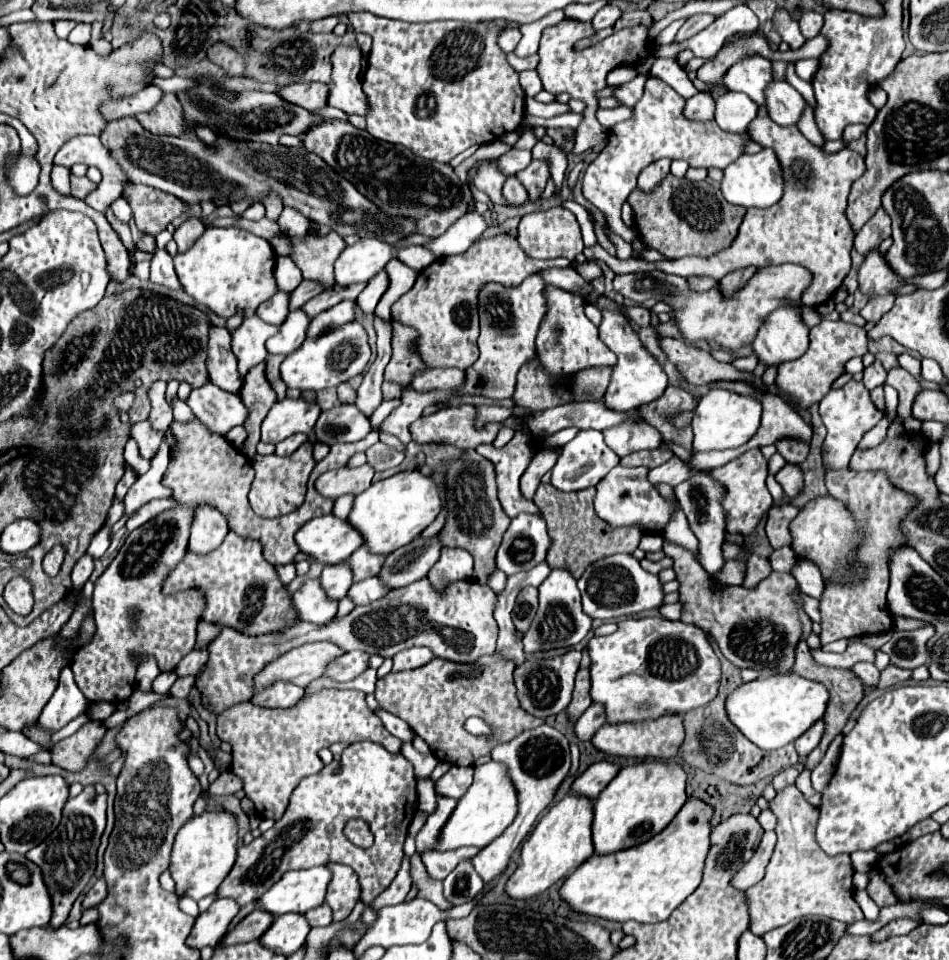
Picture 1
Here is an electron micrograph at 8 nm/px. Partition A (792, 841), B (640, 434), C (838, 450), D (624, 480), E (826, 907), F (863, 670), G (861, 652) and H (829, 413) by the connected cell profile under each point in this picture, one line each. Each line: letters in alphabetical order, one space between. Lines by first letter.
A E
B
C H
D
F
G

